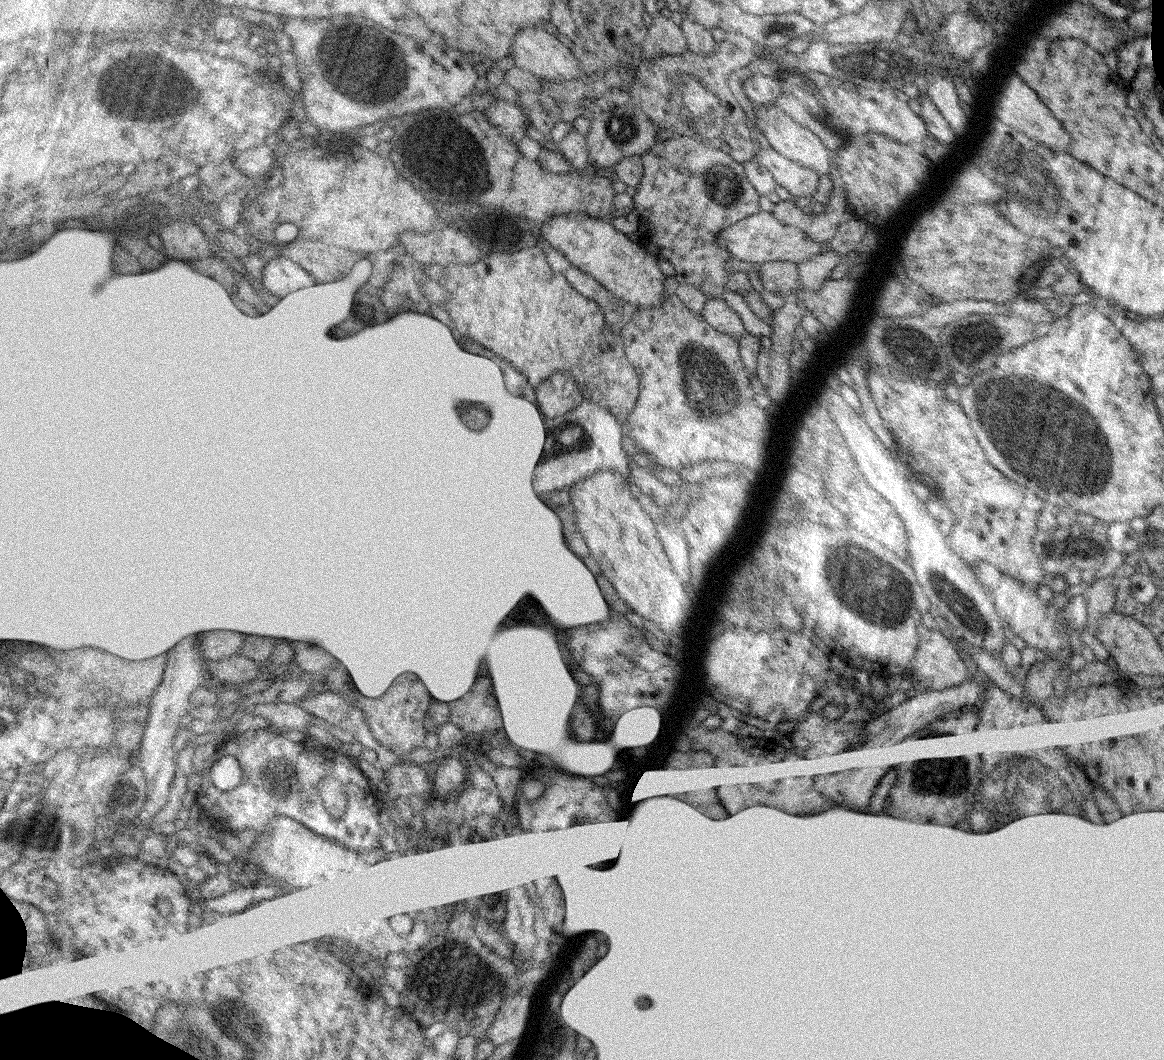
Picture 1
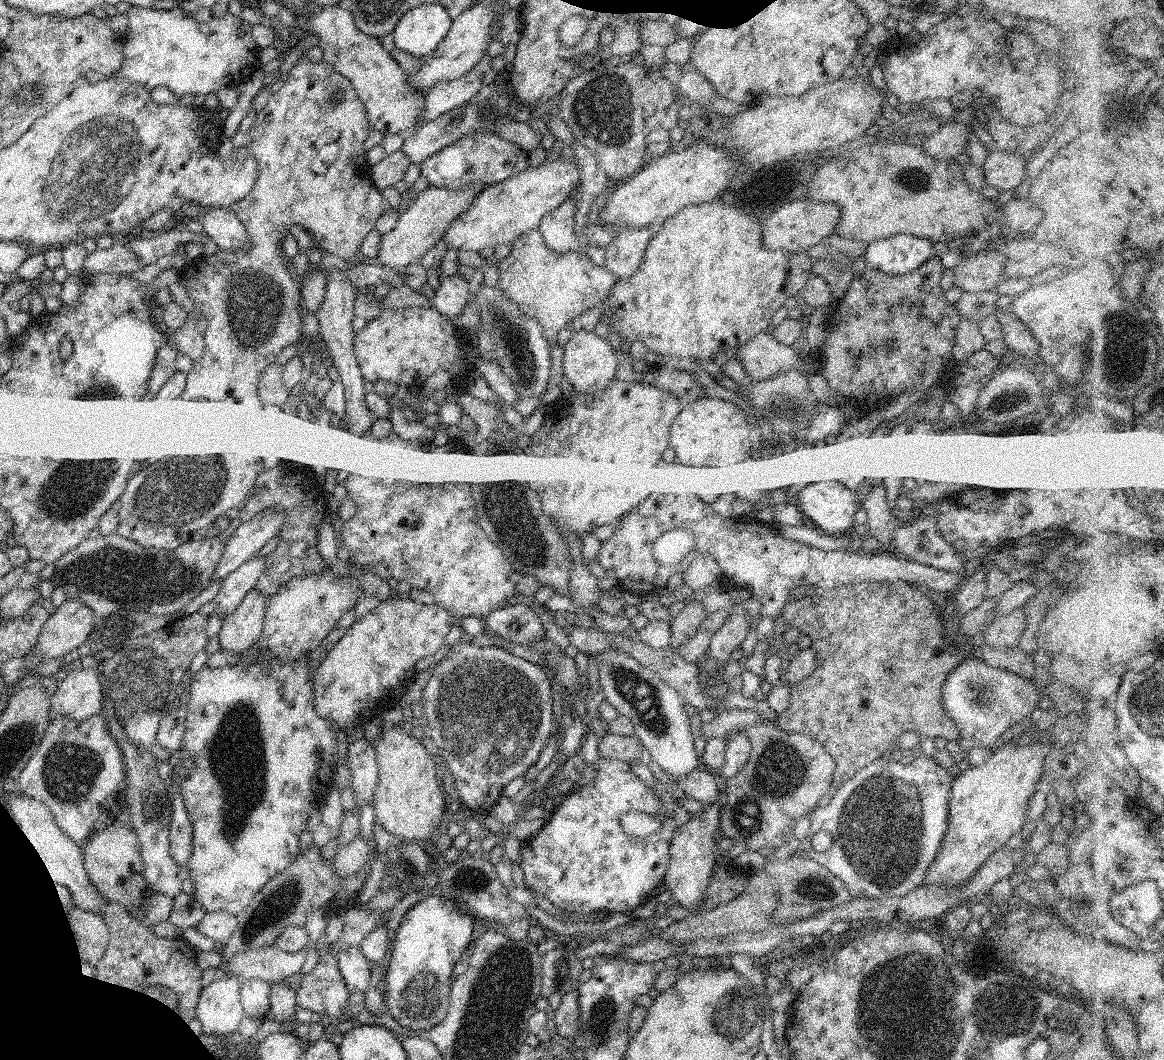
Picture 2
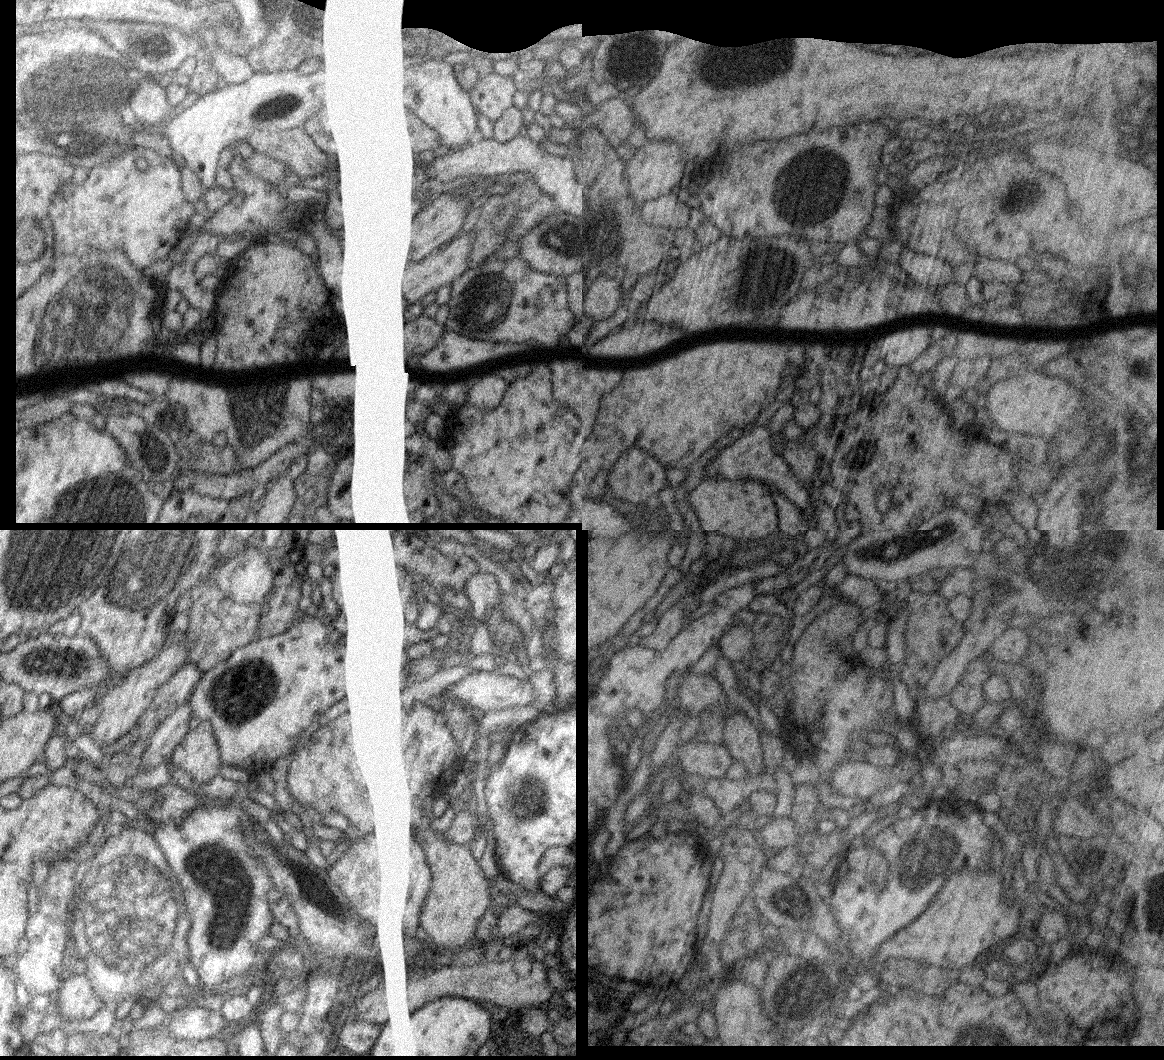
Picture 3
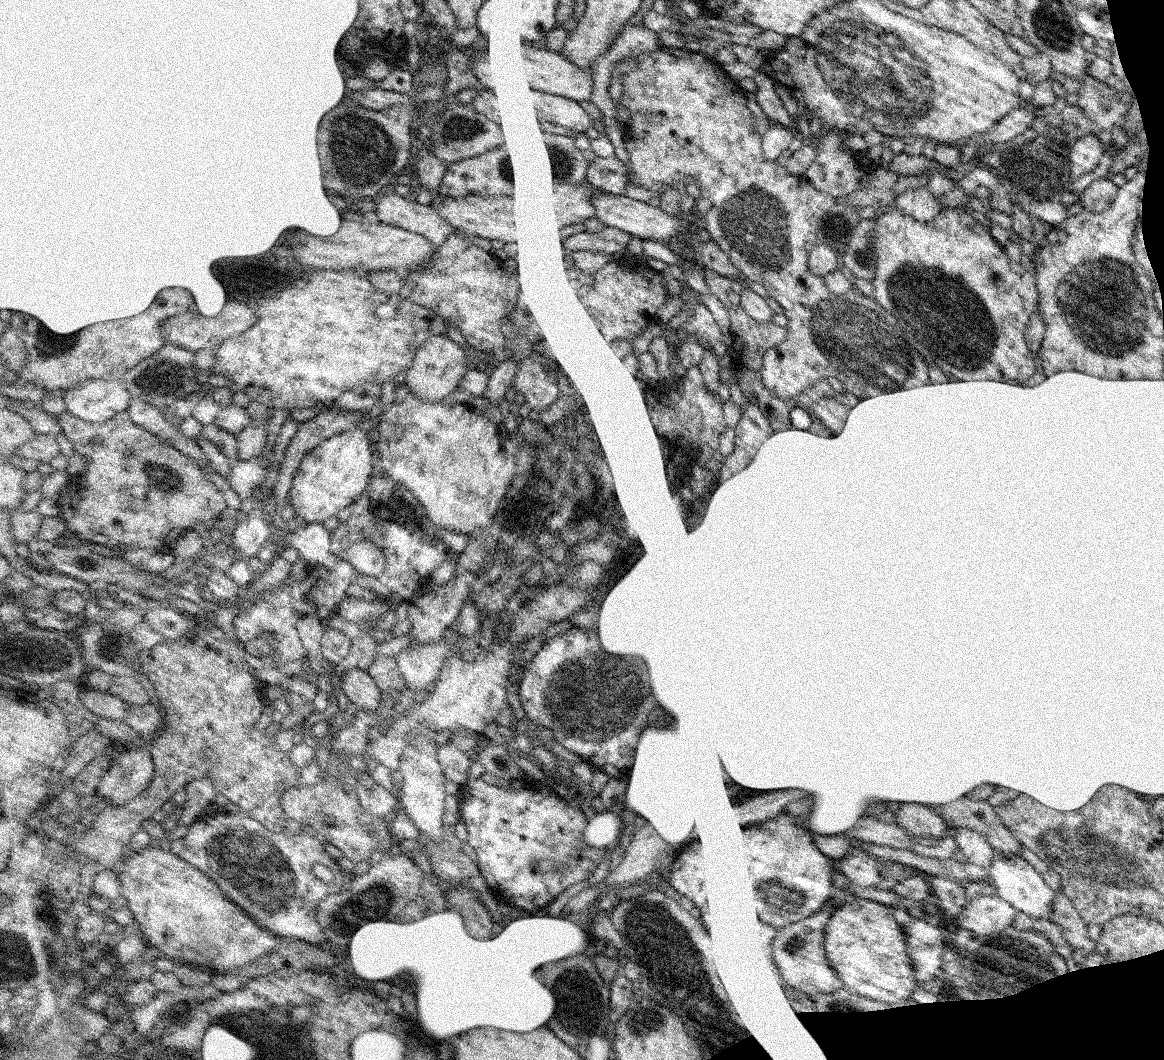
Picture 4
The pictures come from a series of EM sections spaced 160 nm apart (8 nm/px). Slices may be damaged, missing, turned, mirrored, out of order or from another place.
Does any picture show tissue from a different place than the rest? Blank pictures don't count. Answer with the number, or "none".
none

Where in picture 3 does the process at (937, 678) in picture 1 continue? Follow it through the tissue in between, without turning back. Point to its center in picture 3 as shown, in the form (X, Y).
(198, 754)

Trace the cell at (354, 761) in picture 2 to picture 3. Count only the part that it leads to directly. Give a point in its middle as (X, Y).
(371, 876)

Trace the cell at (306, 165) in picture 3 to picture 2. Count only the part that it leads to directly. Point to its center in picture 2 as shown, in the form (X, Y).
(391, 104)

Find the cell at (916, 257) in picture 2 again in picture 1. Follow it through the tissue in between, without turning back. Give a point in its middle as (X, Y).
(283, 280)

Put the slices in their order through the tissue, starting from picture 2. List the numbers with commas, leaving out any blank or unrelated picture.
2, 4, 3, 1

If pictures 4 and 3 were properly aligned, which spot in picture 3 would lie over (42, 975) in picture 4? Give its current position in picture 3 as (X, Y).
(1144, 929)

